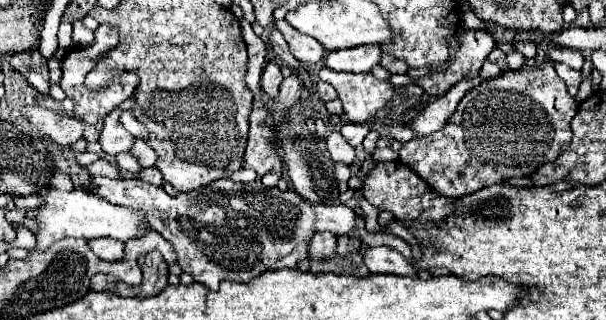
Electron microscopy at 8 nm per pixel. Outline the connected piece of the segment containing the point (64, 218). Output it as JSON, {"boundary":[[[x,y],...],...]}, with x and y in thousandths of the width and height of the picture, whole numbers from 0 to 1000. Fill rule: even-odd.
{"boundary":[[[83,591],[69,641],[63,641],[63,672],[56,684],[63,691],[56,784],[76,784],[89,753],[106,747],[106,741],[135,741],[142,753],[162,747],[162,741],[188,741],[195,753],[211,753],[215,741],[238,734],[244,709],[231,659],[185,641],[139,591],[119,591],[119,597]]]}

